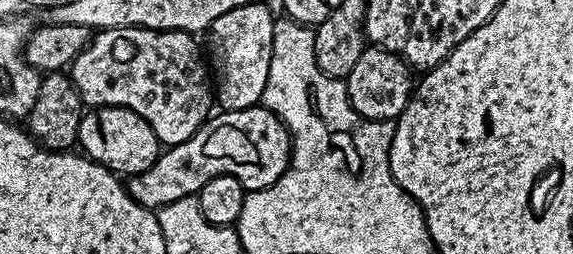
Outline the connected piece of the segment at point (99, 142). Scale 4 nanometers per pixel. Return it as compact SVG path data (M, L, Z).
M113 105L93 108L81 116L78 145L93 161L106 166L117 175L144 173L162 152L160 140L154 135L146 119L142 119L134 111Z

